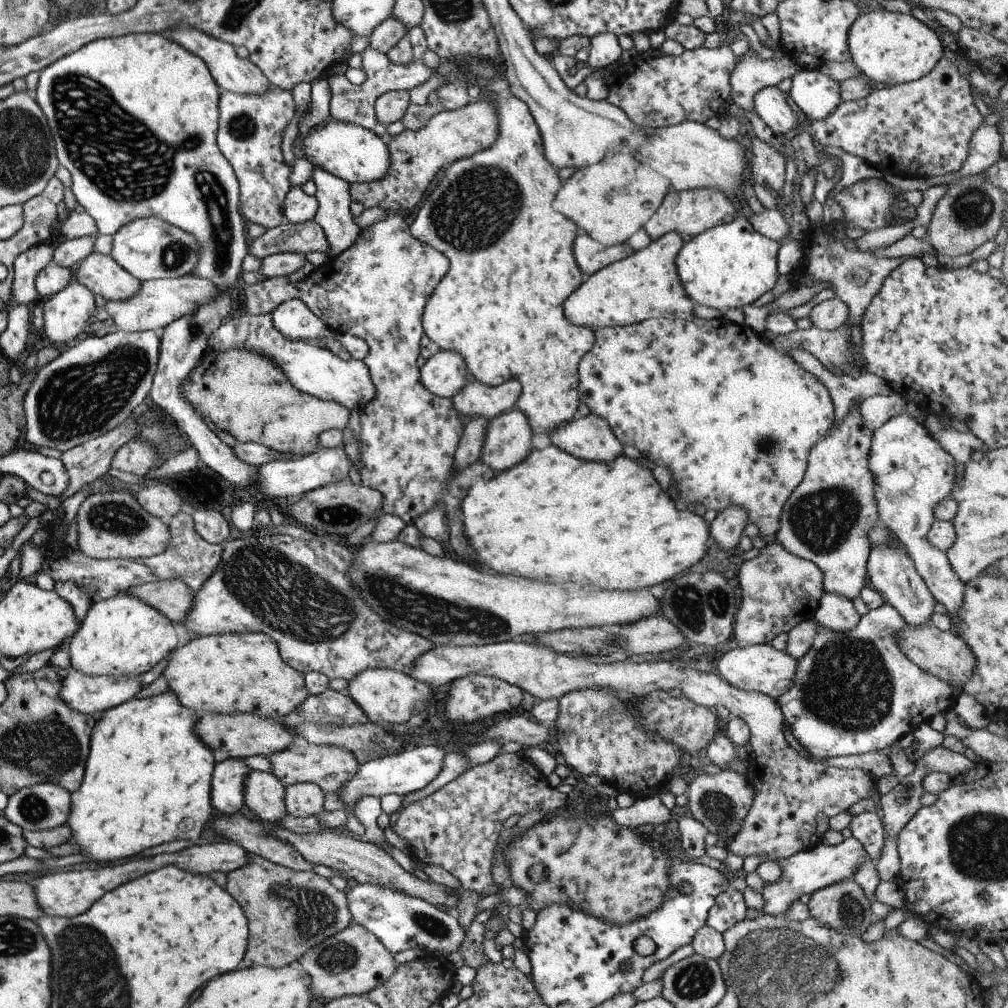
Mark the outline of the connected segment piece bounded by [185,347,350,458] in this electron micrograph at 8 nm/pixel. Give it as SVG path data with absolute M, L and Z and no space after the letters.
M208 347L192 374L195 378L186 385L185 390L187 400L195 408L195 411L202 416L202 418L207 416L207 418L211 420L212 424L234 436L234 438L236 438L240 443L260 443L268 448L280 451L284 455L290 454L293 458L298 456L303 457L304 455L309 455L320 448L318 436L320 436L322 432L332 429L340 429L342 431L343 428L346 428L346 425L348 425L350 411L347 408L344 408L344 406L337 402L323 401L316 398L314 395L309 395L308 393L298 390L295 386L292 386L292 383L288 380L286 373L282 370L280 365L277 365L269 356L247 348L231 348L226 349L225 352L220 352Z

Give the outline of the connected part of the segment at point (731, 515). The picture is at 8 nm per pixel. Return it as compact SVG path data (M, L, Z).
M727 506L709 524L711 538L716 541L720 549L728 551L738 545L742 532L748 524L749 514L746 509L741 506Z

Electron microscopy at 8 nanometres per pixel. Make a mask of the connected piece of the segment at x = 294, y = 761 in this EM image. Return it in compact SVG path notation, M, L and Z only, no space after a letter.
M296 737L287 749L270 755L268 759L274 770L272 774L285 787L296 783L314 783L326 794L341 790L341 786L359 769L359 762L352 751L336 745L315 745L302 737Z

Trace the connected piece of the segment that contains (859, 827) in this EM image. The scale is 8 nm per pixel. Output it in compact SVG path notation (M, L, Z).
M863 812L851 818L848 828L877 865L885 843L883 820L874 812Z

